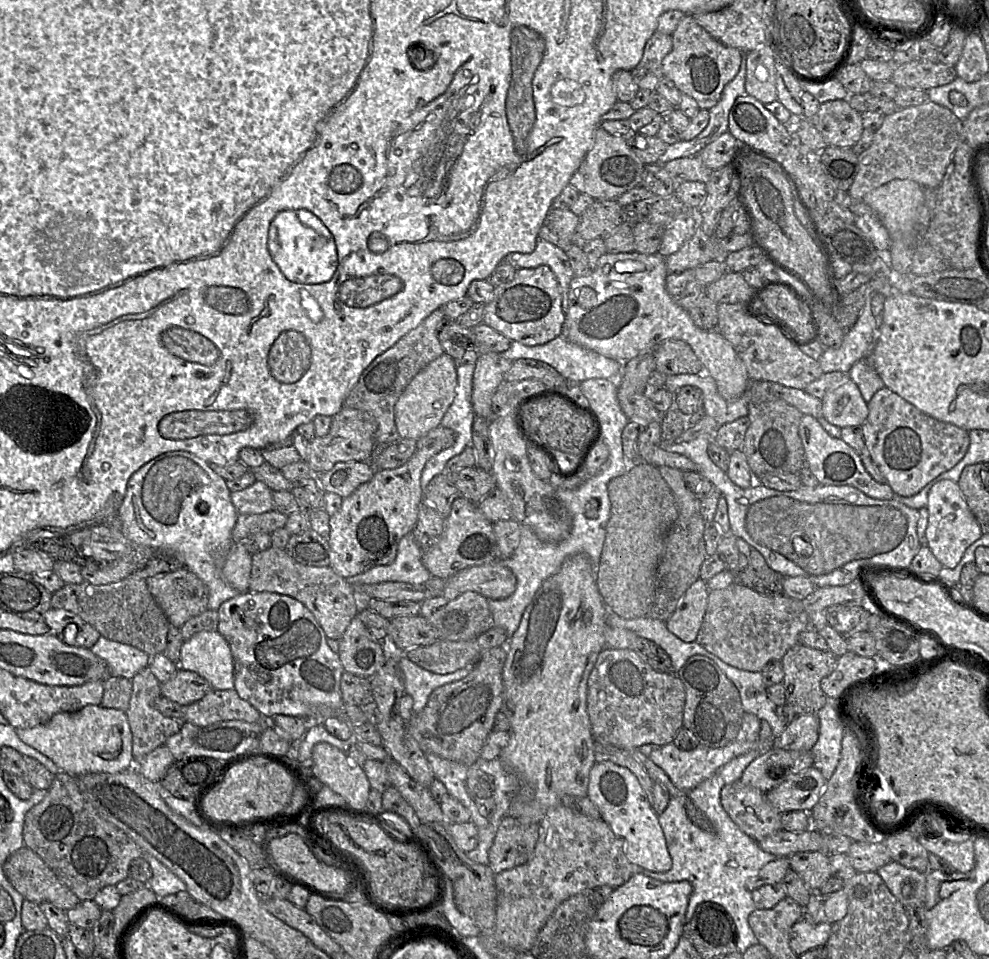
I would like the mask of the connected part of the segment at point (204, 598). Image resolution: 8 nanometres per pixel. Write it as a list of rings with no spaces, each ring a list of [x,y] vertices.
[[[187,568],[158,574],[146,579],[146,583],[170,626],[181,628],[189,619],[208,610],[208,587]]]

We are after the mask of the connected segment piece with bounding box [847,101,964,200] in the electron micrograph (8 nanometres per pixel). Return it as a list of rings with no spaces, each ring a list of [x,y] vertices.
[[[931,101],[884,116],[870,147],[858,155],[858,172],[848,189],[853,200],[895,179],[913,180],[926,190],[939,187],[958,145],[964,142],[963,121]]]

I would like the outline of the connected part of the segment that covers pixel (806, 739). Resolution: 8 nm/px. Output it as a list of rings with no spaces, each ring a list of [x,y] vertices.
[[[816,714],[798,715],[775,738],[774,748],[784,750],[812,750],[819,738],[819,718]]]

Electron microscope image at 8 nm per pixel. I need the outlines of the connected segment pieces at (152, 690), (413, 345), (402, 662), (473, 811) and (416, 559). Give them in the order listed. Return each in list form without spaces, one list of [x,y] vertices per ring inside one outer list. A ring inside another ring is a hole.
[[[149,667],[139,671],[131,682],[133,688],[126,715],[132,733],[132,753],[136,762],[156,748],[164,746],[166,740],[180,730],[184,720],[166,717],[155,707],[156,700],[161,697],[161,683]]]
[[[442,308],[434,310],[417,327],[378,355],[361,373],[344,400],[344,406],[369,413],[376,421],[376,445],[386,446],[401,439],[395,424],[394,408],[410,381],[430,362],[444,354],[438,331],[450,320]]]
[[[397,653],[397,665],[403,679],[405,693],[413,699],[413,714],[424,709],[430,694],[438,687],[466,677],[471,667],[464,667],[453,673],[435,674],[425,670],[408,659],[403,653]]]
[[[425,753],[434,778],[442,782],[448,794],[458,800],[470,813],[470,821],[477,827],[478,844],[466,856],[479,864],[488,865],[488,852],[503,817],[508,815],[511,800],[519,791],[518,777],[505,769],[496,758],[485,760],[481,757],[472,765],[463,765],[443,759],[433,753]]]
[[[412,533],[405,534],[398,543],[395,560],[388,565],[378,565],[349,578],[353,584],[404,582],[419,585],[432,575],[422,562],[423,551],[416,544]]]

